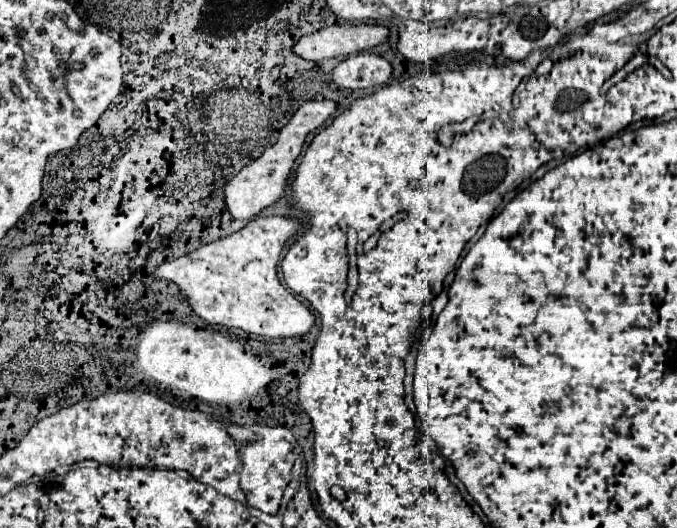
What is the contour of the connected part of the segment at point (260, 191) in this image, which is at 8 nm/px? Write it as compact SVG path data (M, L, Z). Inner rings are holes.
M333 100L305 102L293 114L293 118L287 122L287 126L281 128L277 142L271 148L267 148L253 164L245 166L237 176L233 176L229 180L229 184L225 186L225 206L233 214L233 218L237 218L237 220L251 220L263 208L267 208L267 206L275 204L279 198L283 198L285 188L287 188L287 178L289 178L289 174L293 170L293 164L295 164L297 156L303 150L305 136L315 132L319 126L323 126L329 120L329 116L335 114L337 108L339 108L339 104L333 102Z

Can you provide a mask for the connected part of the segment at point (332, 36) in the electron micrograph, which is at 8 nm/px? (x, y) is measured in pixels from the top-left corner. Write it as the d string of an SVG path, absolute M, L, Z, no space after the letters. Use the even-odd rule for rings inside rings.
M333 24L333 26L327 26L327 28L319 30L319 32L303 36L293 46L293 52L297 56L305 58L305 60L321 62L321 60L327 60L327 58L359 54L361 50L369 50L369 48L375 48L375 46L383 44L387 38L389 38L389 28L381 26L381 24Z

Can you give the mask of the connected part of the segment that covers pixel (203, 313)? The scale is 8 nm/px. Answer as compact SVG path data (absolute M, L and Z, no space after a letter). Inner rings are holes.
M293 216L255 218L243 230L239 230L231 236L219 238L211 244L205 244L199 250L195 250L183 258L177 258L173 262L161 264L155 270L155 278L165 278L165 280L175 282L179 286L181 294L185 292L191 308L209 324L239 328L239 330L267 336L267 338L287 338L287 336L307 334L315 324L313 312L305 304L301 304L277 278L277 262L281 256L281 250L283 250L285 242L299 232L299 228L301 228L301 220L293 218Z

